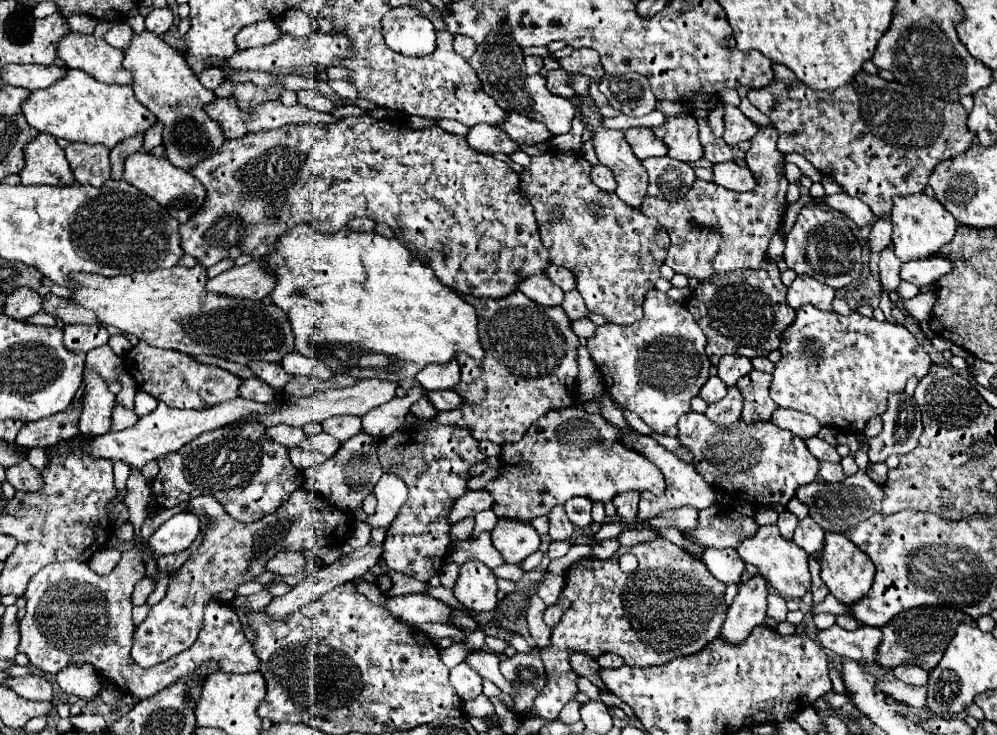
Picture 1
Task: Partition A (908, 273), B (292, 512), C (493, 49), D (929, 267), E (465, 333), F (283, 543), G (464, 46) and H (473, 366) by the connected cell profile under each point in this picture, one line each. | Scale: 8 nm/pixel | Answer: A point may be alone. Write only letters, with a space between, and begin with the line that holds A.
A D
B F
C
E
G
H

